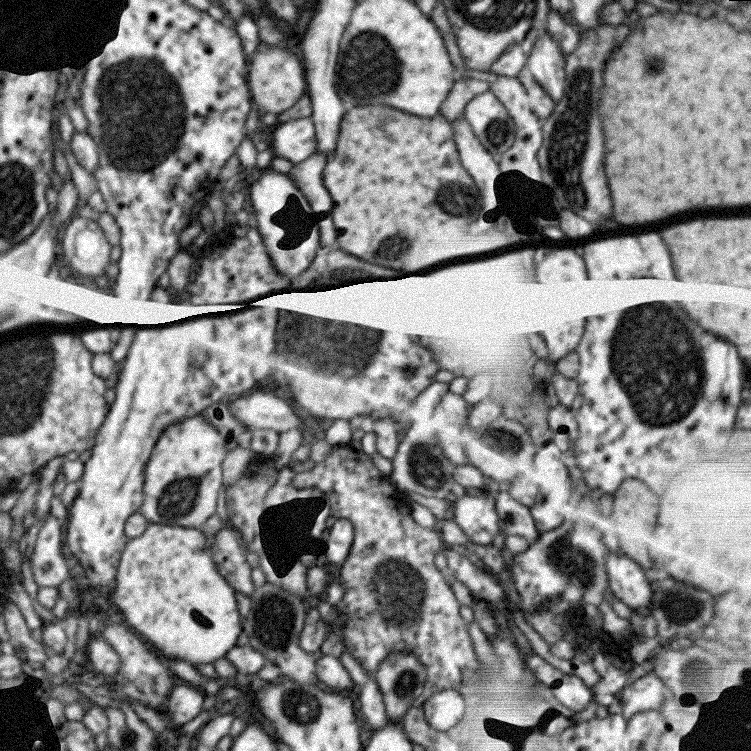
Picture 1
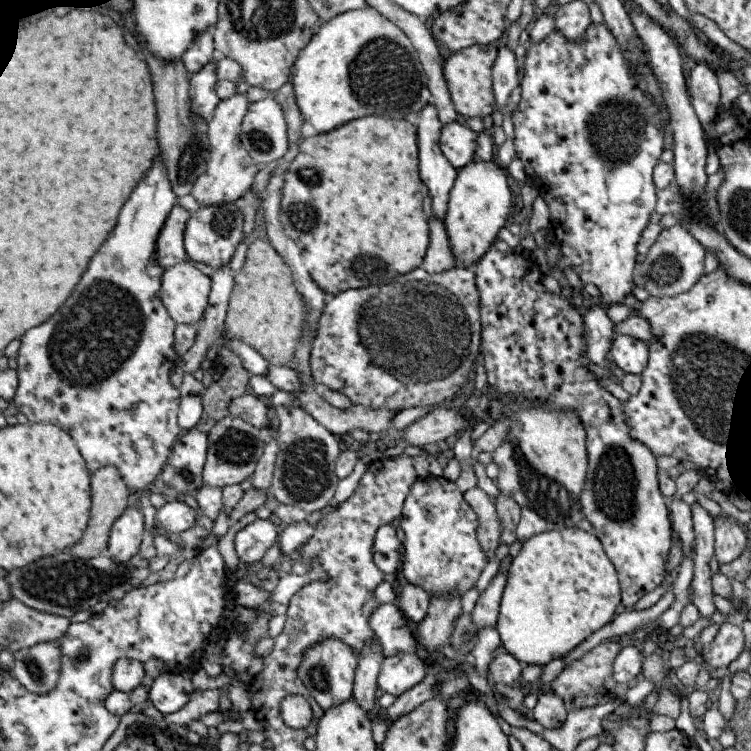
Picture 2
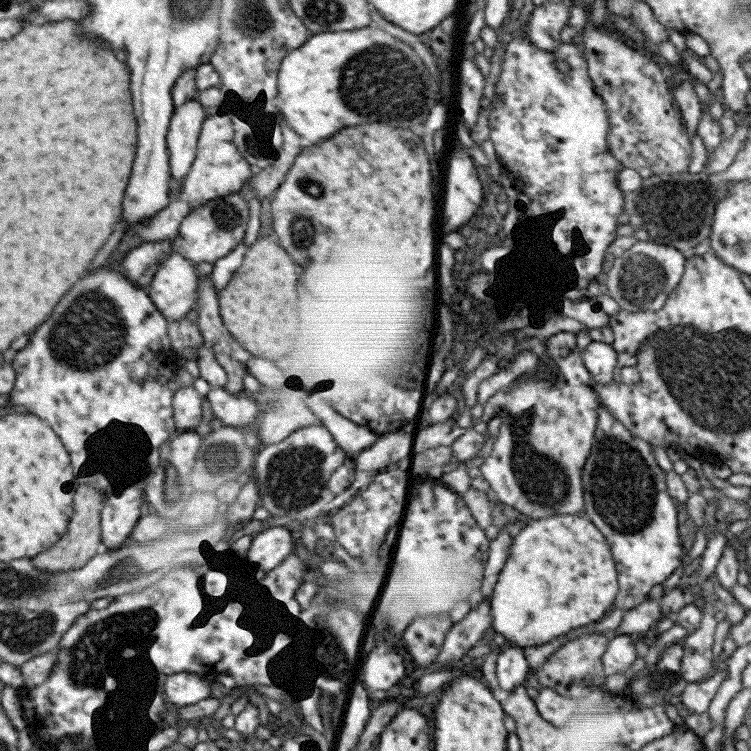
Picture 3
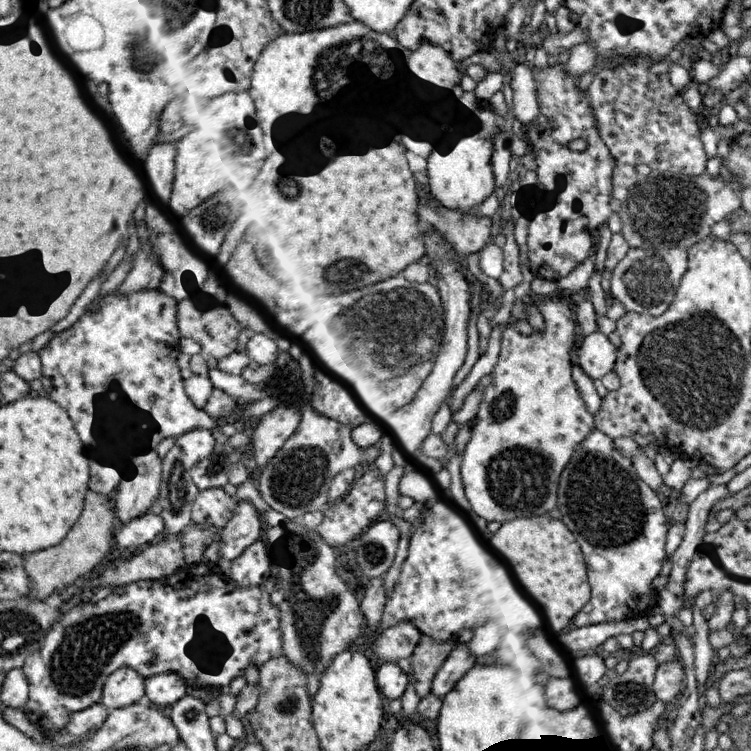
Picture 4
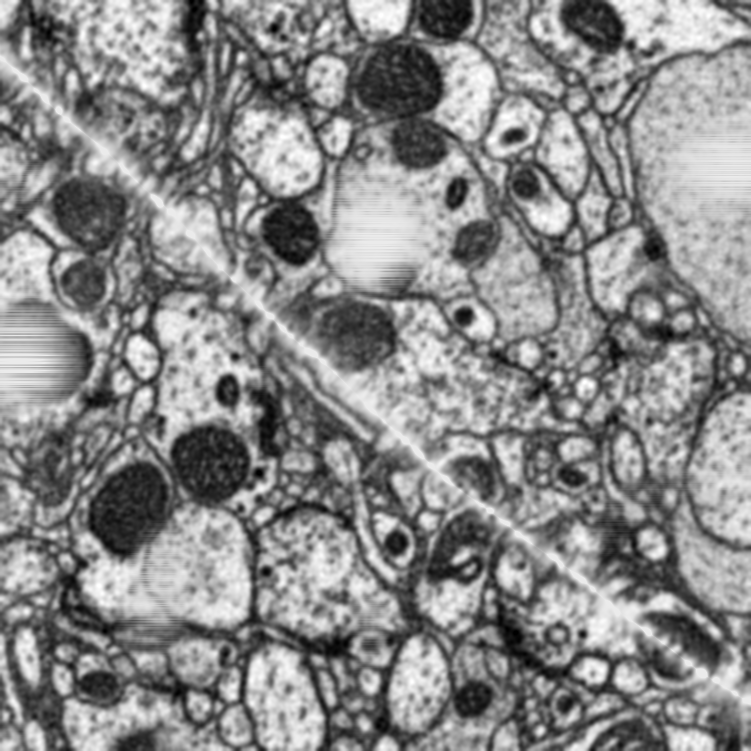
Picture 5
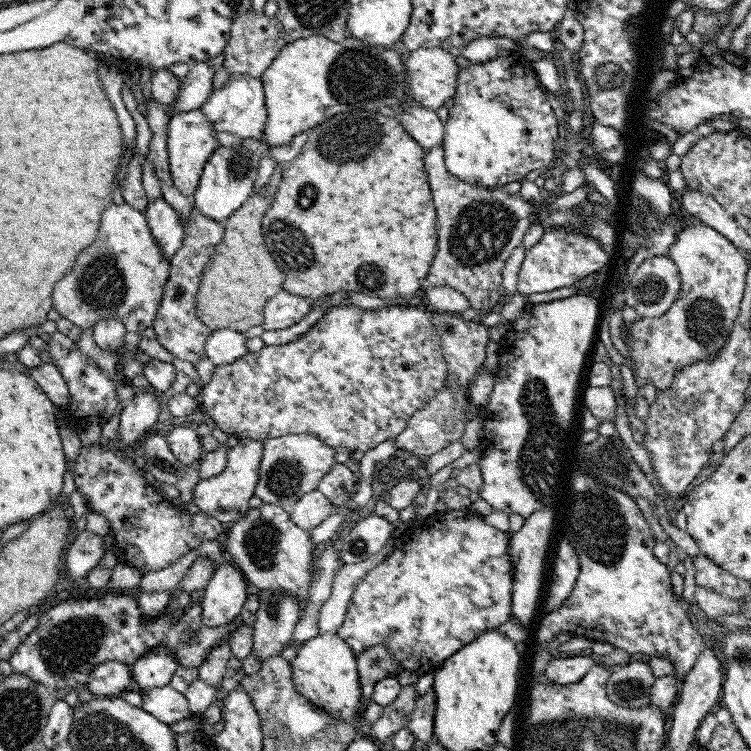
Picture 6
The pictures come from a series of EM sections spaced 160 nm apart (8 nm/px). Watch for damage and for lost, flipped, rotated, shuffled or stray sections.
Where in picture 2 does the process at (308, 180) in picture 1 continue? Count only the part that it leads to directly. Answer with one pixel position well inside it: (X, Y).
(437, 260)

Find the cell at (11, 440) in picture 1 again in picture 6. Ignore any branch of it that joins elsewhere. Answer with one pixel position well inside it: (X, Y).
(711, 268)

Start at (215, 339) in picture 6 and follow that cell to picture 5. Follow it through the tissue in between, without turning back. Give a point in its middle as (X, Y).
(527, 353)

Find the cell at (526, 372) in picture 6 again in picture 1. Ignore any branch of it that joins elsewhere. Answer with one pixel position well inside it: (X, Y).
(183, 477)

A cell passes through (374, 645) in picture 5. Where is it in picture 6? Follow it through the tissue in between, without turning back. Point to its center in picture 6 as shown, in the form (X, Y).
(374, 665)

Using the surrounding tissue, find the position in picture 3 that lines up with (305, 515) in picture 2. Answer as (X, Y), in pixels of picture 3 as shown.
(328, 513)

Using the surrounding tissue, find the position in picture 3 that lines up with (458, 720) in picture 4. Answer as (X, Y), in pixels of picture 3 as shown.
(444, 712)

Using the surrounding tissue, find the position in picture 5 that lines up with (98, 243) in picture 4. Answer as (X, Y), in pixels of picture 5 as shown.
(673, 250)

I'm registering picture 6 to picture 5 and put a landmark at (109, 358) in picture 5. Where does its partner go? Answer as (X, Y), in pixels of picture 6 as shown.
(619, 360)

